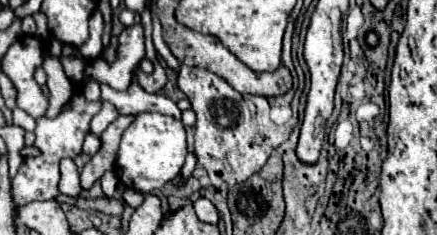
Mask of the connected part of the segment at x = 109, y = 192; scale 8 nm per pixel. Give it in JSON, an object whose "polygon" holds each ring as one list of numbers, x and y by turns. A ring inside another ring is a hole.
{"polygon":[[106,171,102,175,102,191,106,197,114,197,116,195,116,183,118,183,118,177,114,175,114,171]]}

